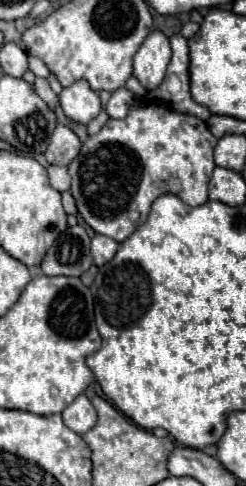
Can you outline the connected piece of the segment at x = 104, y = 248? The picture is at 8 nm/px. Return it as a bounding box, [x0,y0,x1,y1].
[92,234,118,266]

